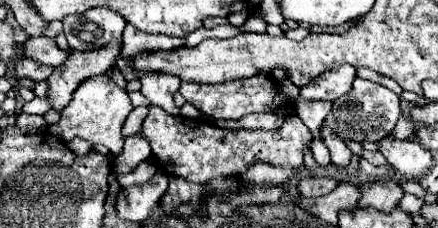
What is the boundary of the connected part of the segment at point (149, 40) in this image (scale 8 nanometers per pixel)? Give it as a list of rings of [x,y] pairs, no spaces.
[[[131,23],[126,24],[123,31],[123,49],[121,49],[121,57],[123,59],[131,59],[143,51],[163,51],[163,49],[173,49],[173,47],[181,47],[183,39],[177,37],[169,37],[169,35],[153,35],[153,33],[145,33],[139,31],[137,27],[133,27]]]

